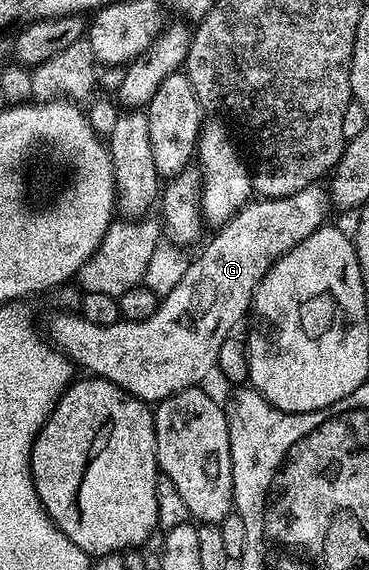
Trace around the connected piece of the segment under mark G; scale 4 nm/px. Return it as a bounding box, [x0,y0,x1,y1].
[46,185,329,404]

